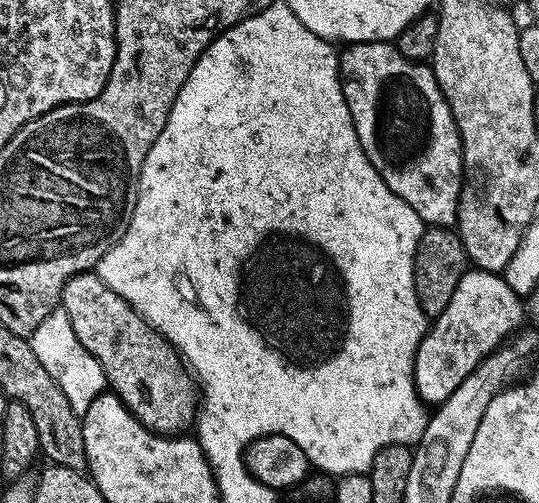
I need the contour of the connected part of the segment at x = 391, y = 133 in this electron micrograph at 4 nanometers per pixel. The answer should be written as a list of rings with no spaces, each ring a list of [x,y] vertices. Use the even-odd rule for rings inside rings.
[[[388,41],[347,44],[339,52],[338,58],[340,61],[342,93],[346,97],[346,105],[350,109],[350,117],[354,121],[354,129],[358,133],[358,141],[362,145],[362,149],[366,153],[370,165],[374,165],[374,169],[380,174],[382,181],[386,181],[388,188],[398,197],[402,197],[402,201],[406,201],[406,205],[410,205],[410,209],[414,209],[414,213],[418,213],[418,217],[425,225],[428,227],[451,228],[455,224],[456,214],[458,213],[460,190],[464,188],[464,158],[462,157],[460,134],[456,128],[454,117],[450,113],[450,105],[444,99],[444,94],[440,91],[440,86],[434,77],[431,66],[424,63],[415,63],[406,57],[402,57],[402,53],[398,53],[398,49]]]

